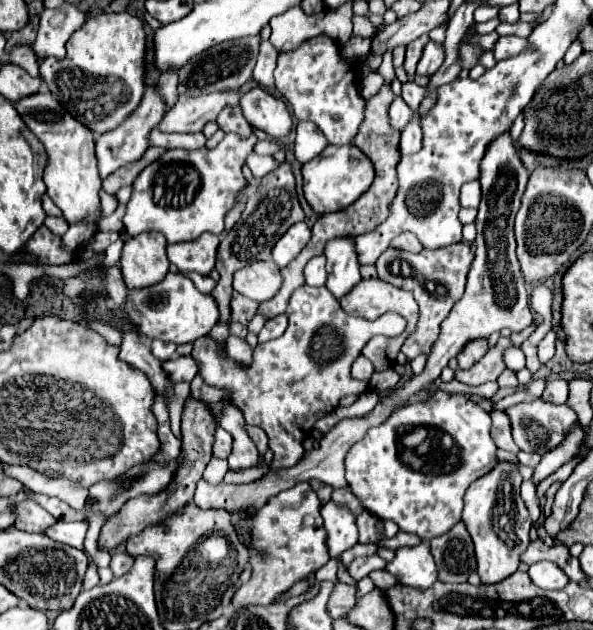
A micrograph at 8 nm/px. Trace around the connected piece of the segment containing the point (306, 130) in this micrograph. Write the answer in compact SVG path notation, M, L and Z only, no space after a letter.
M298 122L294 154L302 164L316 158L326 146L326 136L318 130L318 126L314 126L312 122Z

